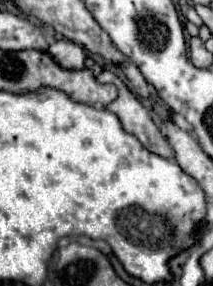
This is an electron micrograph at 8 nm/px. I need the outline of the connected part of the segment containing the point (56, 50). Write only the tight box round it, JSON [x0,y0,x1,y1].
[49,41,85,69]

